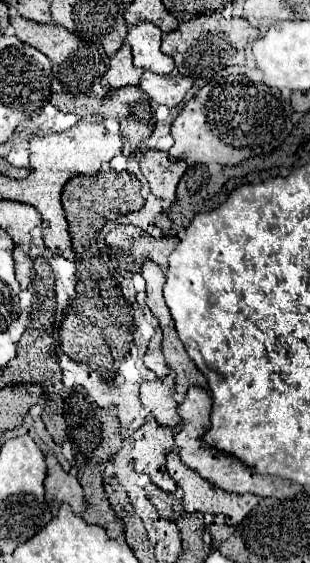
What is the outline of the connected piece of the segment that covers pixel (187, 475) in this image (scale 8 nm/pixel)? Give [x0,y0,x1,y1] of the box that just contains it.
[167,450,257,524]

